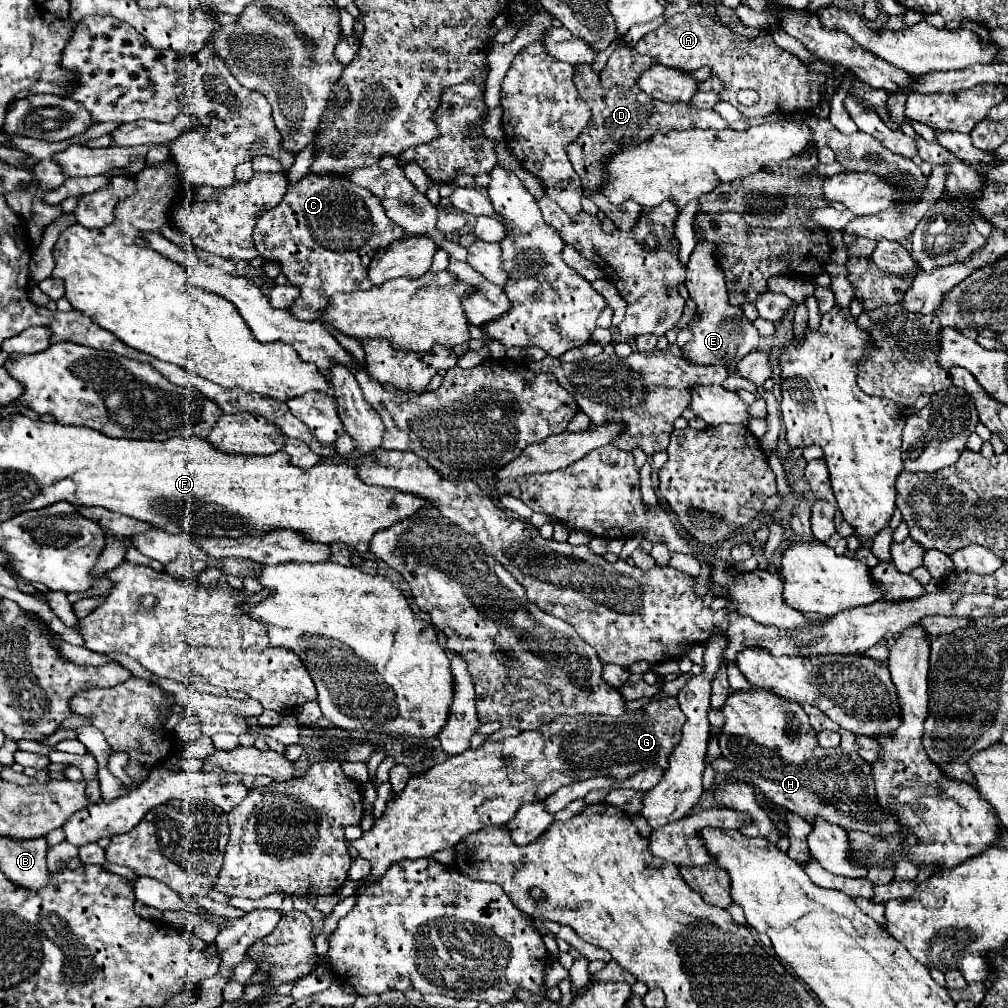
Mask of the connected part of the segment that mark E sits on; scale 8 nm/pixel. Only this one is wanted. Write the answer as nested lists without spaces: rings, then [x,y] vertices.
[[[698,242],[694,254],[690,256],[690,262],[686,266],[686,288],[690,292],[690,298],[696,302],[696,314],[698,320],[690,326],[692,338],[690,342],[684,346],[684,356],[694,362],[694,364],[718,364],[722,362],[724,366],[732,366],[738,364],[748,352],[758,348],[760,342],[760,334],[758,330],[752,326],[752,322],[744,316],[742,308],[732,306],[728,302],[728,294],[726,294],[726,286],[724,286],[724,278],[722,278],[722,270],[718,270],[718,266],[714,266],[714,258],[710,258],[710,246],[706,246],[706,242]]]

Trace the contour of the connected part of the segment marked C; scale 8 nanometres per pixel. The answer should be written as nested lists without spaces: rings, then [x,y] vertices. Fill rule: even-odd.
[[[306,174],[288,188],[274,210],[258,218],[254,228],[254,242],[260,256],[278,262],[290,284],[300,288],[300,298],[290,312],[306,322],[322,318],[334,292],[370,290],[370,258],[394,240],[396,224],[386,216],[380,198],[344,176]]]

